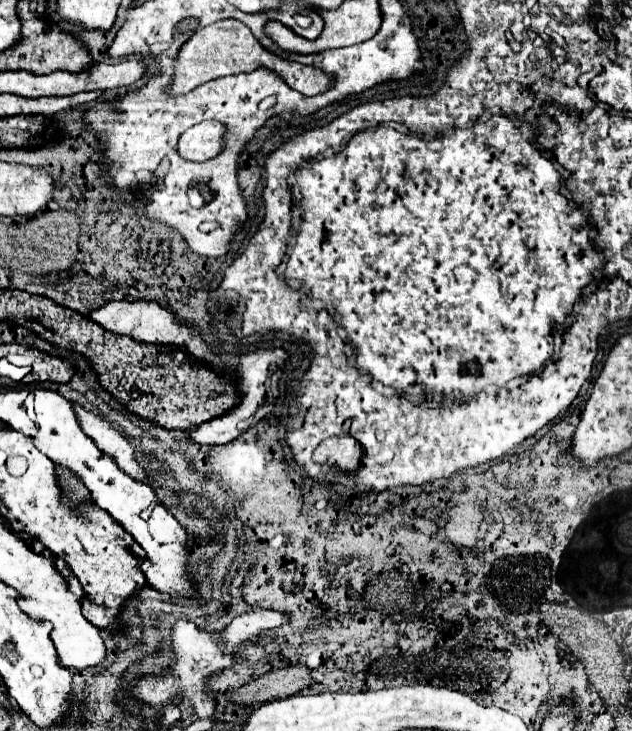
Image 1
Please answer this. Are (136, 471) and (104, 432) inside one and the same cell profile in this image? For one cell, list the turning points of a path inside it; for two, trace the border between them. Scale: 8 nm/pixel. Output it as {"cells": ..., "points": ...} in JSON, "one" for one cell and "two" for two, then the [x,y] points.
{"cells":"one","points":[[119,452]]}

